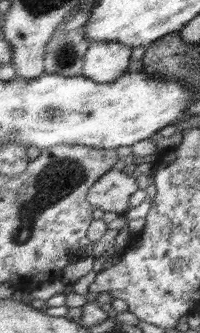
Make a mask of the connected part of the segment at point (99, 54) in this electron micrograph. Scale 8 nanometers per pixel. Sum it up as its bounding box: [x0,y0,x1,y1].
[82,41,132,83]

